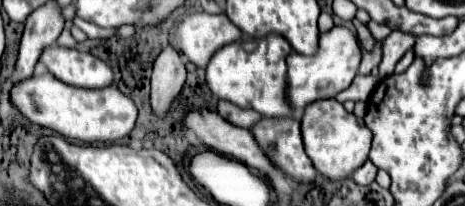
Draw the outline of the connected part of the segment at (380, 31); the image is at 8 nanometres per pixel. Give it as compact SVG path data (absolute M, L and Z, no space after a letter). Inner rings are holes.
M373 20L367 23L367 27L369 27L369 31L371 31L371 35L375 37L376 40L384 40L389 33L391 33L391 29L387 27L385 24L377 23Z

